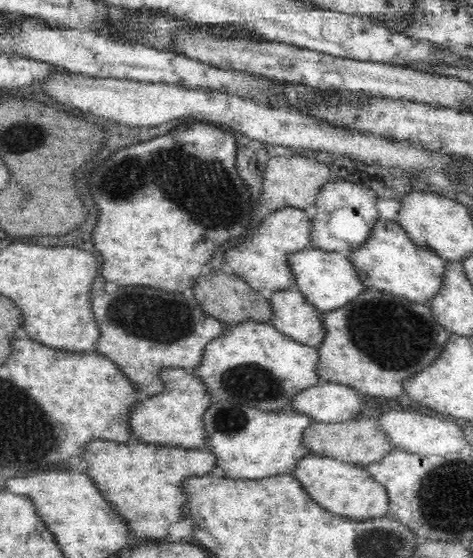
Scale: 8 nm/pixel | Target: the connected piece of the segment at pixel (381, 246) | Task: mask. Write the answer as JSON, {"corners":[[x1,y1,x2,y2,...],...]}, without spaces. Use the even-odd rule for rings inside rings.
{"corners":[[378,219,370,231,369,238,350,252,353,269,360,273,361,281,367,289,389,292,411,302,428,302,441,289,445,276,446,260,439,255,418,247,397,221],[363,268,370,268,367,272]]}

